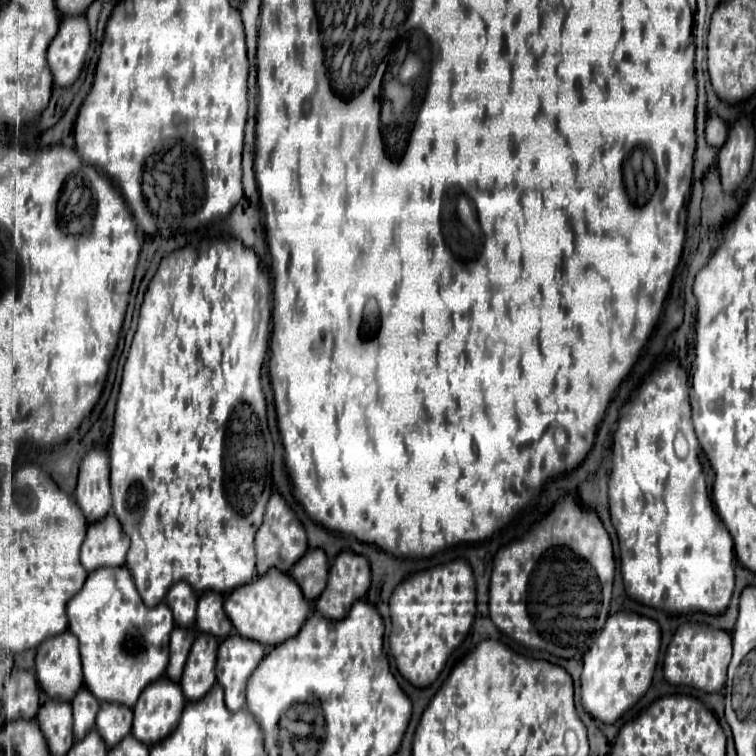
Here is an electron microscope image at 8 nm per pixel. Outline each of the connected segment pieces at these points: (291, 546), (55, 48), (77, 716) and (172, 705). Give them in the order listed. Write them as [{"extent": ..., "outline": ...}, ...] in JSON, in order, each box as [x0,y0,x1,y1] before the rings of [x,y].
[{"extent":[256,493,308,575],"outline":[[[274,493],[270,497],[270,503],[266,505],[264,521],[256,533],[256,571],[258,575],[266,575],[272,567],[276,567],[282,573],[290,573],[292,565],[304,557],[308,551],[308,541],[306,541],[306,531],[294,511],[286,505],[280,493]]]},{"extent":[48,17,90,87],"outline":[[[64,17],[60,31],[48,47],[48,63],[54,85],[70,87],[80,77],[86,53],[90,49],[90,31],[86,17]]]},{"extent":[72,687,98,741],"outline":[[[82,687],[76,697],[72,699],[72,715],[74,715],[74,741],[82,739],[82,735],[86,735],[88,731],[94,729],[94,719],[98,713],[98,699],[94,699],[94,695],[90,695],[90,691],[86,687]]]},{"extent":[132,677,186,747],"outline":[[[166,677],[154,681],[134,705],[132,735],[140,743],[146,743],[146,747],[160,743],[178,725],[178,715],[182,715],[184,705],[186,699],[178,683]]]}]

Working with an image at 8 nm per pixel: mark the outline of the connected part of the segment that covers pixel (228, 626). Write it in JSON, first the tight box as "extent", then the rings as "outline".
{"extent":[196,591,232,639],"outline":[[[212,591],[198,597],[196,627],[200,633],[214,635],[216,639],[226,639],[232,635],[232,623],[230,619],[226,619],[226,613],[222,611],[222,603],[224,597],[214,595]]]}

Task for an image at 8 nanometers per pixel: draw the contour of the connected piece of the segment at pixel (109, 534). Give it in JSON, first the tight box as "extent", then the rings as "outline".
{"extent":[80,513,130,573],"outline":[[[110,513],[102,523],[88,527],[86,541],[80,551],[80,563],[88,573],[102,567],[122,567],[130,539],[122,533],[118,519]]]}

